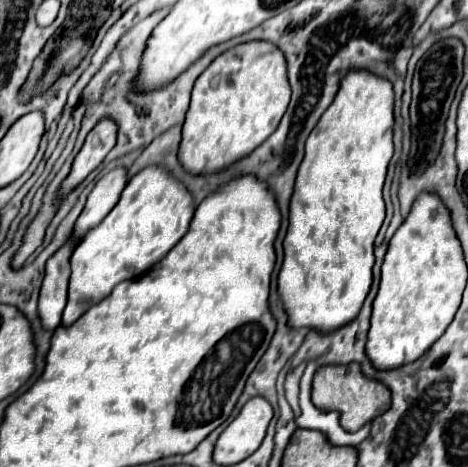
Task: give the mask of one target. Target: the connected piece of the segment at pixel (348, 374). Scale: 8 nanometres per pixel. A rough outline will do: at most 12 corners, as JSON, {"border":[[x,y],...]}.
{"border":[[358,363],[318,369],[312,403],[358,431],[390,409],[390,391]]}

